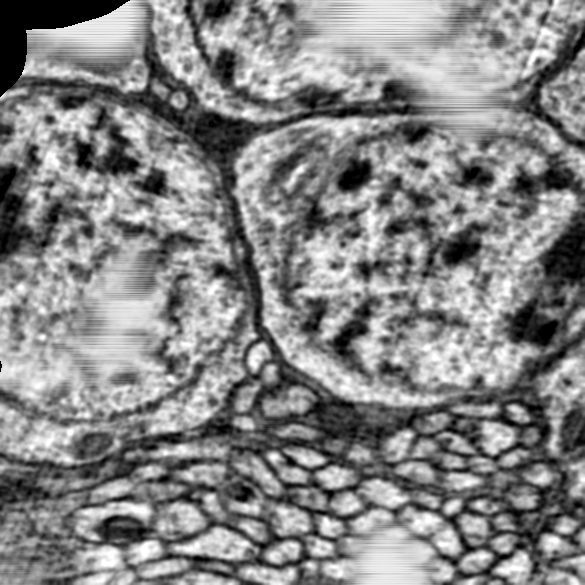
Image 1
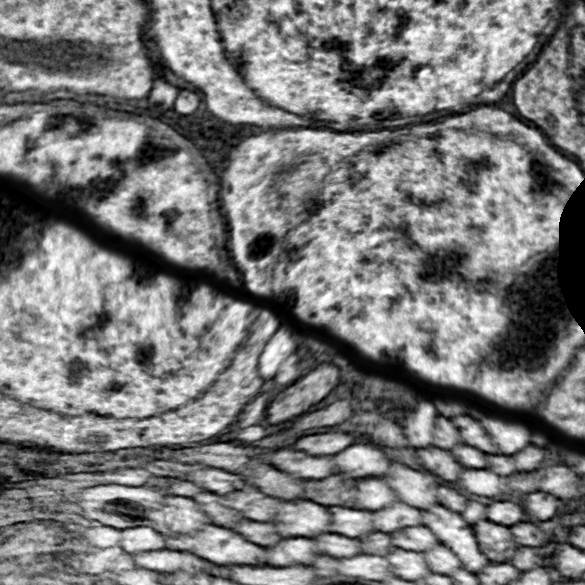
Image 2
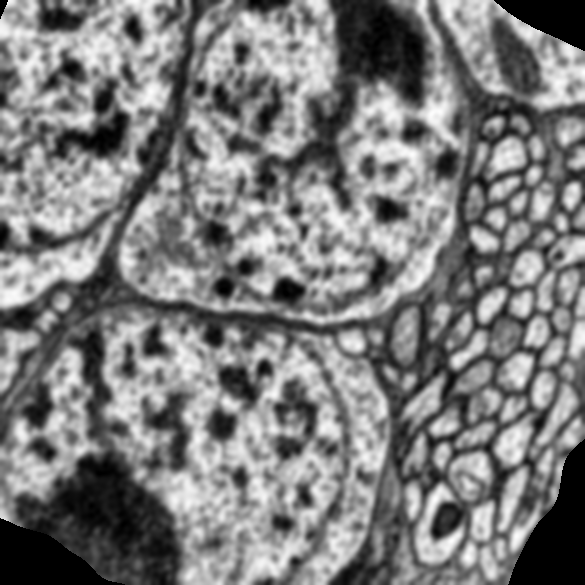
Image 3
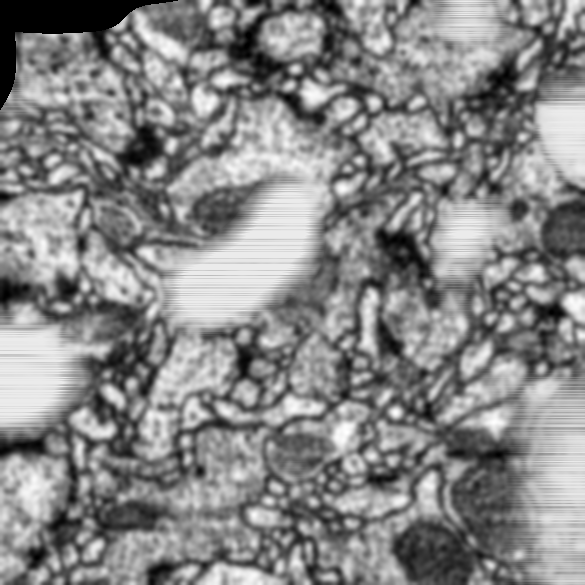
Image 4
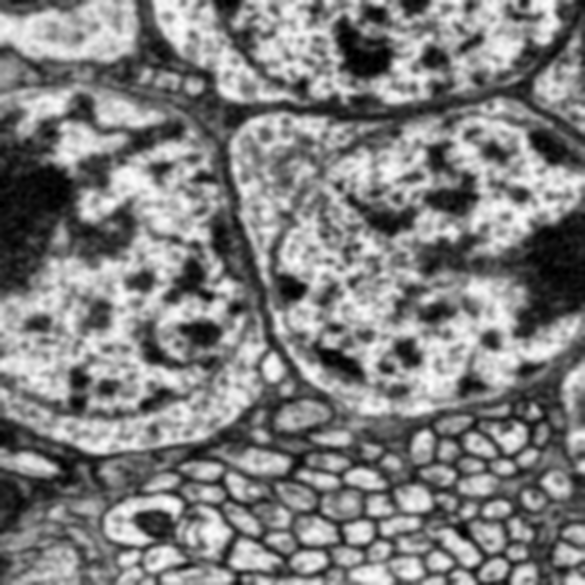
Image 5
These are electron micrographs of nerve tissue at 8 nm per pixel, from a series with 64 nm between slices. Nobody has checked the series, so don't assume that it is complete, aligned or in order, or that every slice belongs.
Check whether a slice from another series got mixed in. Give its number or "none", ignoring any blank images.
4

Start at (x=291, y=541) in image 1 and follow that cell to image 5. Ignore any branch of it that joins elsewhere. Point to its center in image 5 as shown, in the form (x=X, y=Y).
(x=304, y=562)

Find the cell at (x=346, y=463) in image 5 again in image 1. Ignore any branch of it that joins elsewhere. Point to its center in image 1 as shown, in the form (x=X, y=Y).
(x=308, y=459)

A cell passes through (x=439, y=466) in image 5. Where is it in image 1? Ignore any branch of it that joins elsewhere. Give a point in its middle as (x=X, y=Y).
(x=419, y=473)

